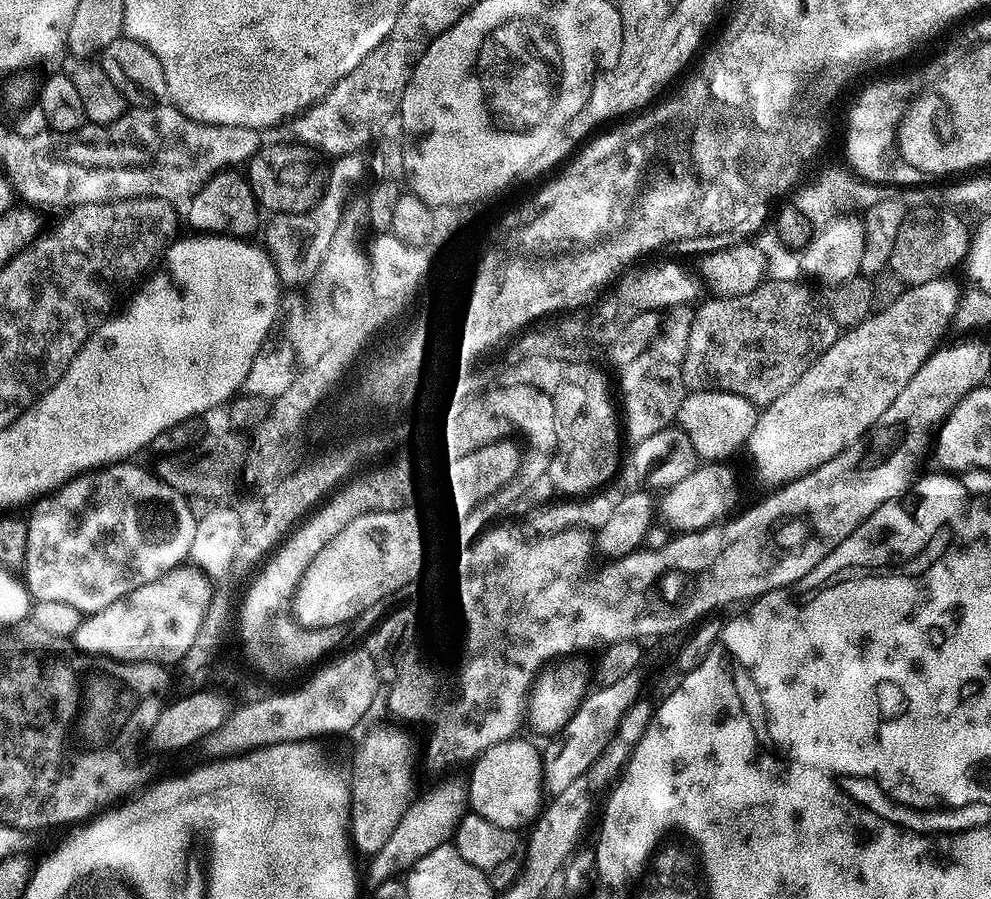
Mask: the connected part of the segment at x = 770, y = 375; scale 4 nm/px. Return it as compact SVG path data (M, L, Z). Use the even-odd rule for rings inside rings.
M772 280L745 296L726 296L708 300L699 309L695 309L692 317L692 333L690 346L684 359L684 383L692 390L719 390L738 394L746 398L757 409L763 410L772 404L830 346L834 346L838 329L831 311L820 305L820 300L804 285L794 280Z

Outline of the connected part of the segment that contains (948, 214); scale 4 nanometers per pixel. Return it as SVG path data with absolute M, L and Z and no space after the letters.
M912 208L906 222L898 229L898 239L890 254L888 268L906 286L925 284L947 277L951 268L965 263L970 243L970 228L956 217L957 213L944 208Z

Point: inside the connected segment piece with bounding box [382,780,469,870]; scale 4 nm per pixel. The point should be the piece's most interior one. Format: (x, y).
(426, 825)

